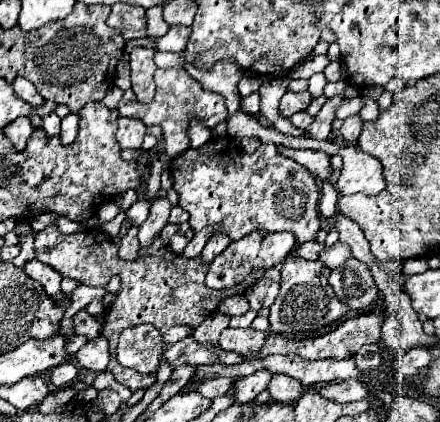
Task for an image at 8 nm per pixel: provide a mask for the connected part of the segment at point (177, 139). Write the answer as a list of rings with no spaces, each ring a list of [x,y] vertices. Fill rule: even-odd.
[[[172,67],[172,69],[156,69],[154,75],[156,81],[156,97],[150,103],[138,103],[132,91],[126,91],[120,99],[118,111],[122,117],[132,117],[132,119],[140,119],[146,125],[158,125],[162,127],[164,133],[164,151],[170,157],[176,157],[180,151],[186,151],[190,147],[190,139],[188,139],[188,121],[186,115],[188,113],[196,113],[196,117],[206,123],[210,129],[216,127],[216,123],[224,121],[228,117],[226,105],[224,105],[224,97],[212,91],[206,91],[196,79],[192,79],[182,67]]]

